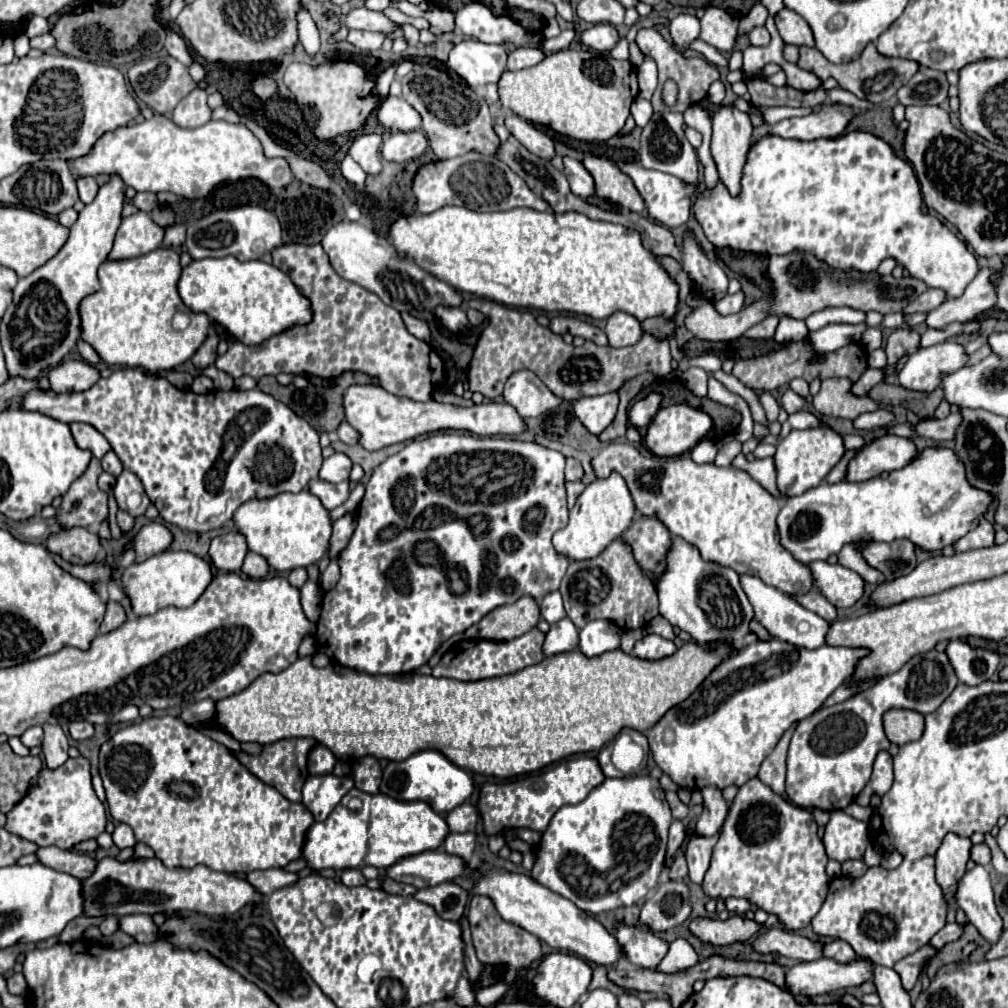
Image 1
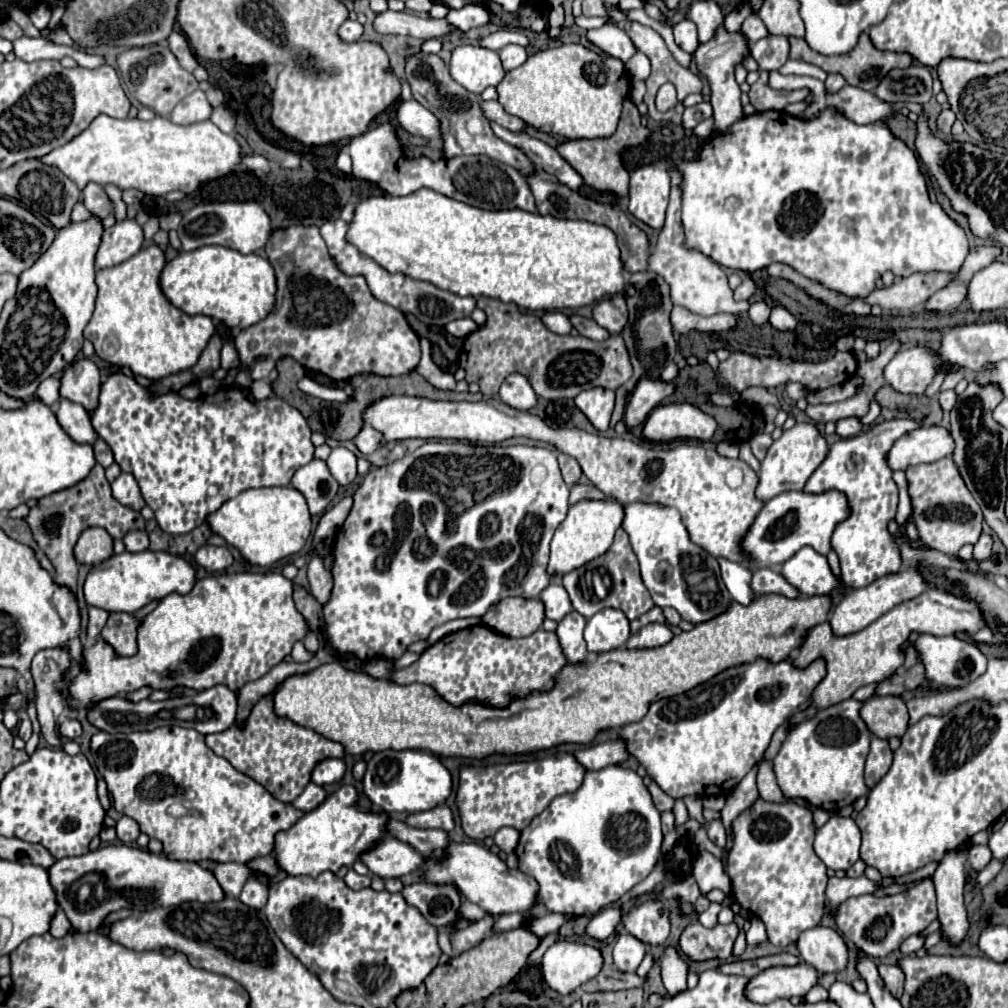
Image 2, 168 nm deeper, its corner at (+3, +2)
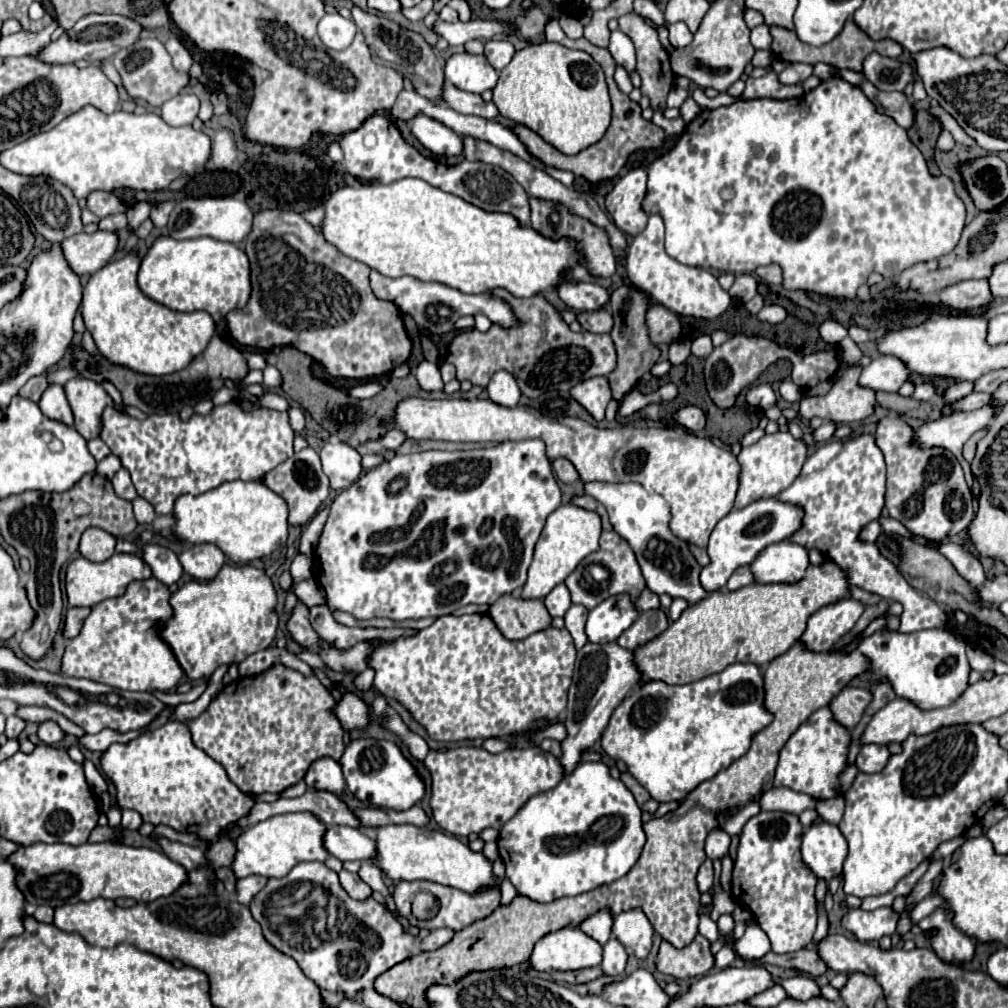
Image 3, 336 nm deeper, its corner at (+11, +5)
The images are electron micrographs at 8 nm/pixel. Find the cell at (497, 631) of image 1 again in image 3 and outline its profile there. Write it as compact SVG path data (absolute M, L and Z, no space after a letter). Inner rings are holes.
M512 595L500 597L488 611L496 621L498 629L508 639L526 639L532 633L550 627L552 617L540 599L516 599Z

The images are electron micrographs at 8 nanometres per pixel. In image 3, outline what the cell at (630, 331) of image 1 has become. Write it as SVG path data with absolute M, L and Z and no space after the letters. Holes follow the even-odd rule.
M564 275L564 283L556 287L556 293L574 311L596 311L608 301L608 293L604 287L596 283L582 283L576 279L570 281L570 275Z

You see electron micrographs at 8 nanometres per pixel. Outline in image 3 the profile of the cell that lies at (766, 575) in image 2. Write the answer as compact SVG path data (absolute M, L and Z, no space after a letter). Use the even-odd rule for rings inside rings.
M738 567L738 569L732 573L732 577L728 579L726 589L736 591L736 589L746 587L746 585L750 585L750 583L754 583L754 577L752 577L752 573L750 573L750 567Z

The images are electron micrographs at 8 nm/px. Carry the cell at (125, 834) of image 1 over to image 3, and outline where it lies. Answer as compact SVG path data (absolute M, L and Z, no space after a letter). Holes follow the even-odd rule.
M124 809L124 811L122 811L122 823L120 823L122 829L136 831L142 823L144 823L144 821L140 819L140 813L138 813L138 811L132 811L132 809Z

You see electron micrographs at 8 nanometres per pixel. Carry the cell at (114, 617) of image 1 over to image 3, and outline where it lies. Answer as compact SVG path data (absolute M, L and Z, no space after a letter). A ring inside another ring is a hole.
M72 607L66 611L66 619L64 619L64 639L72 639L80 633L84 619L90 615L90 607Z

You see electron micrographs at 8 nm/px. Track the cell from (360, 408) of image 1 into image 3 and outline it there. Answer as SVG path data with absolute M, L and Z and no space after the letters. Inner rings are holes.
M404 399L396 409L396 427L410 439L434 441L468 441L468 443L500 443L542 439L548 445L548 457L566 457L572 461L582 481L608 483L640 483L644 489L662 495L670 503L670 531L698 547L708 545L714 525L732 511L738 489L740 463L709 438L670 427L618 427L600 429L586 421L562 425L552 421L532 407L502 407L490 399Z

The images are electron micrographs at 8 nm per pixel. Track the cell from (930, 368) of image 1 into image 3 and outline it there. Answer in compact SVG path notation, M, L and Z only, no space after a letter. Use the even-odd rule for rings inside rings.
M880 355L862 369L858 385L872 391L898 391L906 379L908 367L900 359L892 355Z

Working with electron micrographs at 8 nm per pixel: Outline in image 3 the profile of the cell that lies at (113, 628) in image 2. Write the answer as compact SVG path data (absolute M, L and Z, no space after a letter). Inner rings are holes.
M156 577L132 581L124 595L100 601L96 607L92 607L92 613L84 621L80 635L68 641L64 655L62 655L62 667L60 671L68 677L86 677L95 682L104 683L116 689L128 689L128 691L170 691L174 689L184 671L180 663L176 663L176 655L172 655L172 649L168 643L160 639L160 621L168 621L172 617L172 607L168 603L170 589L160 583Z

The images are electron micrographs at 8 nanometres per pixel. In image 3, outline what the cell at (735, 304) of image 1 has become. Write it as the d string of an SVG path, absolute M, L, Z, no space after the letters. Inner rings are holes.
M738 273L734 285L730 287L728 293L732 295L732 299L746 303L746 301L750 301L750 299L756 295L756 287L758 287L758 283L756 283L756 279L754 279L752 275L742 275L742 273Z

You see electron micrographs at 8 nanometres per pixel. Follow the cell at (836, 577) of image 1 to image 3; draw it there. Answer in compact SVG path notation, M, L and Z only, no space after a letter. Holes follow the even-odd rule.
M774 543L756 555L750 563L750 571L756 583L796 583L804 577L808 551L796 543Z

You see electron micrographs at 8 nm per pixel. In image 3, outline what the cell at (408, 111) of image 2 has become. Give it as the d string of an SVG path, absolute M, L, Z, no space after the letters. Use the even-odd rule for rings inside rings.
M418 115L410 123L410 129L416 135L416 139L434 155L456 157L456 155L462 155L462 151L464 151L464 143L462 143L460 135L456 135L452 129L444 127L442 123L434 121L426 115Z

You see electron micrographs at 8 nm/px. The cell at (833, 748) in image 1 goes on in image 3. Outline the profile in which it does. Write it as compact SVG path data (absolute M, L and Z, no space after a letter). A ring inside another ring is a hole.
M822 707L814 711L810 719L798 727L798 731L788 739L788 743L780 751L774 787L788 787L794 791L802 791L814 799L836 797L838 785L842 785L844 793L852 785L858 773L856 767L846 767L848 745L850 745L850 733L832 719L830 709Z

